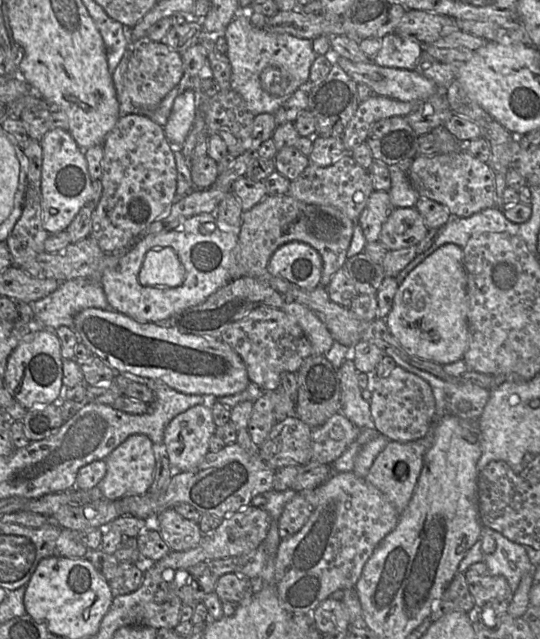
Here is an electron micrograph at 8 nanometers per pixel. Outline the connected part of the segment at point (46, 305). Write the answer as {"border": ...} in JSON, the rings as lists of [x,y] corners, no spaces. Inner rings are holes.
{"border":[[[76,278],[61,282],[58,288],[35,302],[29,303],[34,312],[34,330],[56,330],[67,326],[74,330],[74,317],[87,308],[110,308],[100,281]]]}

